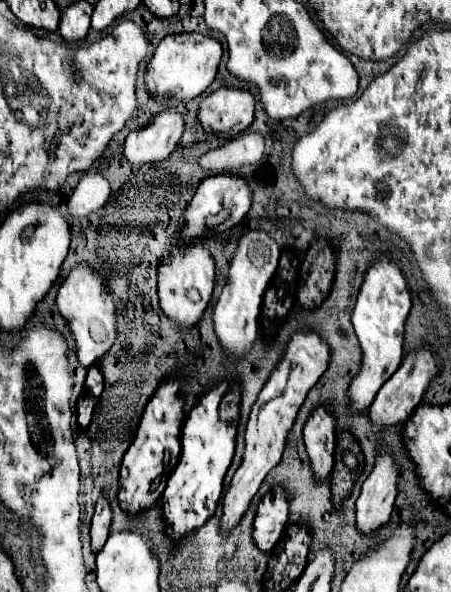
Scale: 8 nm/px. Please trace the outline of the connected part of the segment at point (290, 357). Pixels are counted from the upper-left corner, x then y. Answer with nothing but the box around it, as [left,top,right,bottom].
[219,332,329,534]

